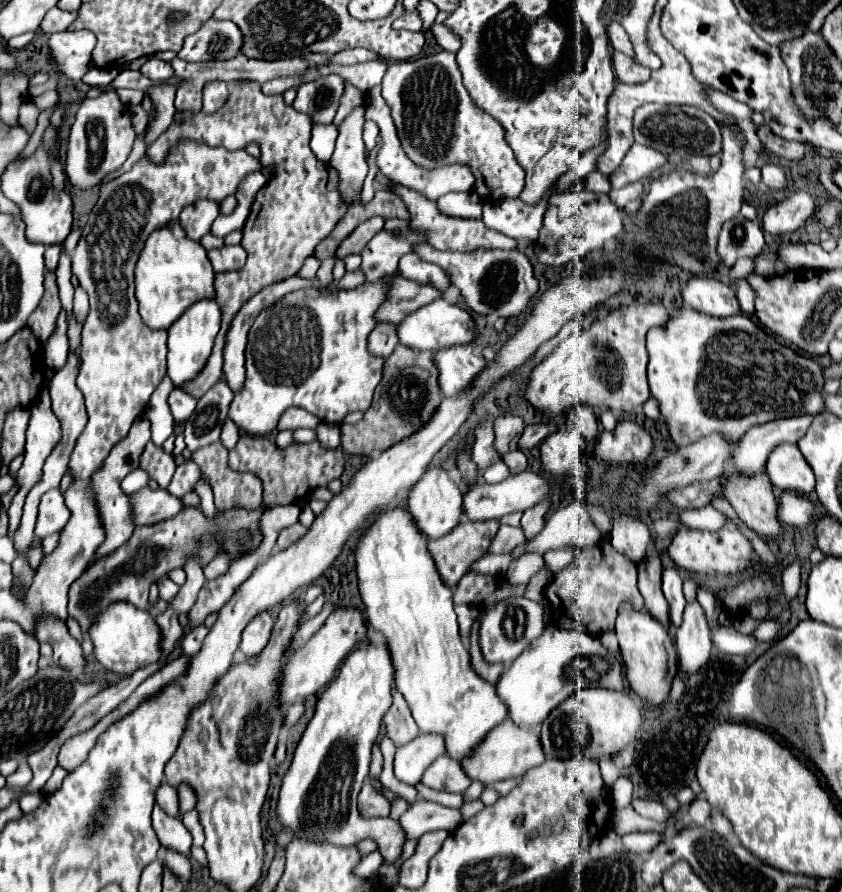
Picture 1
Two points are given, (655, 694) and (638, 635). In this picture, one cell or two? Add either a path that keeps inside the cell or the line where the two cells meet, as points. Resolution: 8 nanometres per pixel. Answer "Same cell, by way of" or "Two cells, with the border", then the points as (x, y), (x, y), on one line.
Same cell, by way of (655, 689)

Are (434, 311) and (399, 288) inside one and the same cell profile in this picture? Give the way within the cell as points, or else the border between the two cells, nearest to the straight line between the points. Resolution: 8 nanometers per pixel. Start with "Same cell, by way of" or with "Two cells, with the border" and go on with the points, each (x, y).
Two cells, with the border (396, 325), (399, 325), (411, 312), (417, 311), (417, 308), (421, 308), (421, 306), (425, 306), (425, 304), (443, 297)

